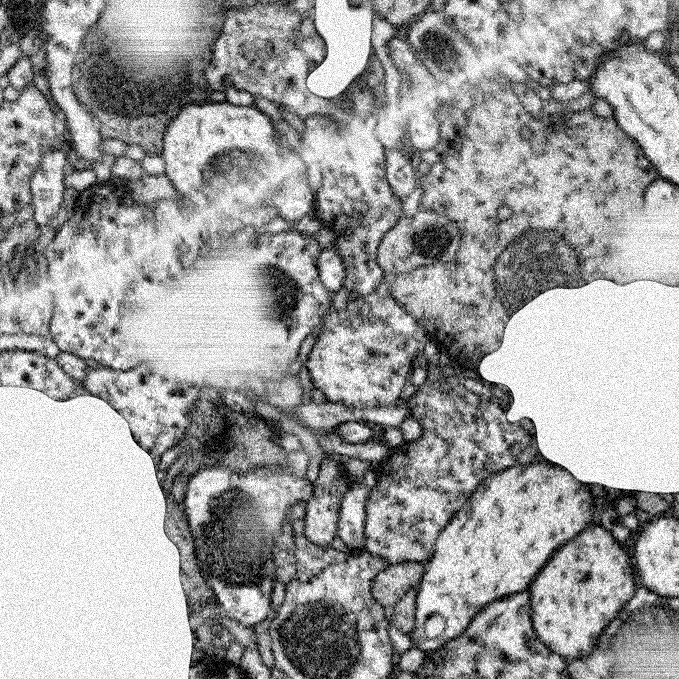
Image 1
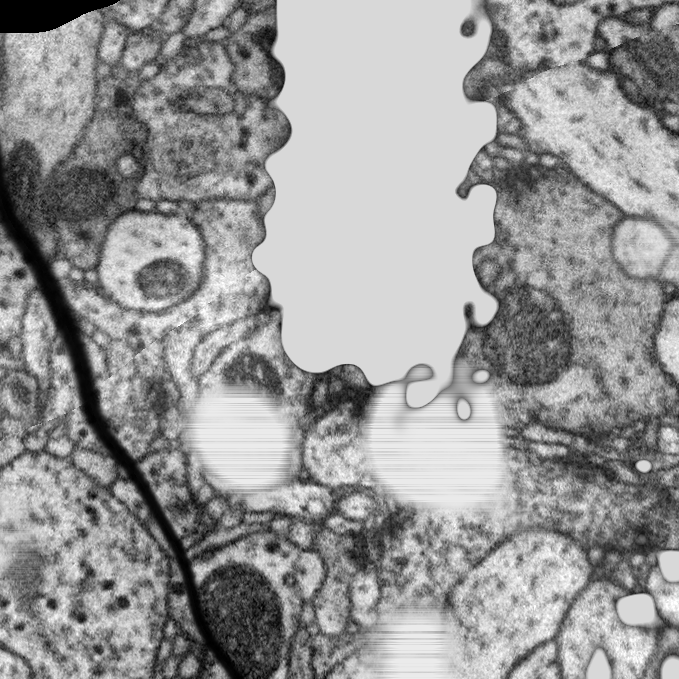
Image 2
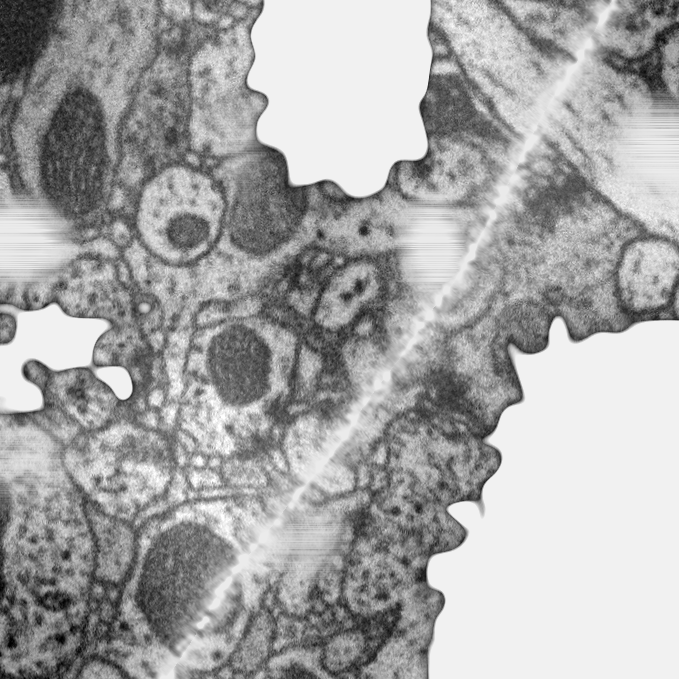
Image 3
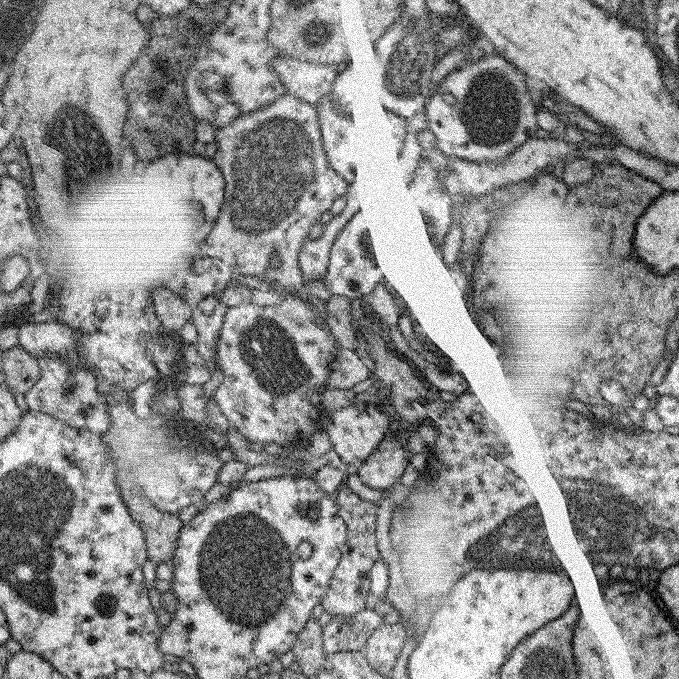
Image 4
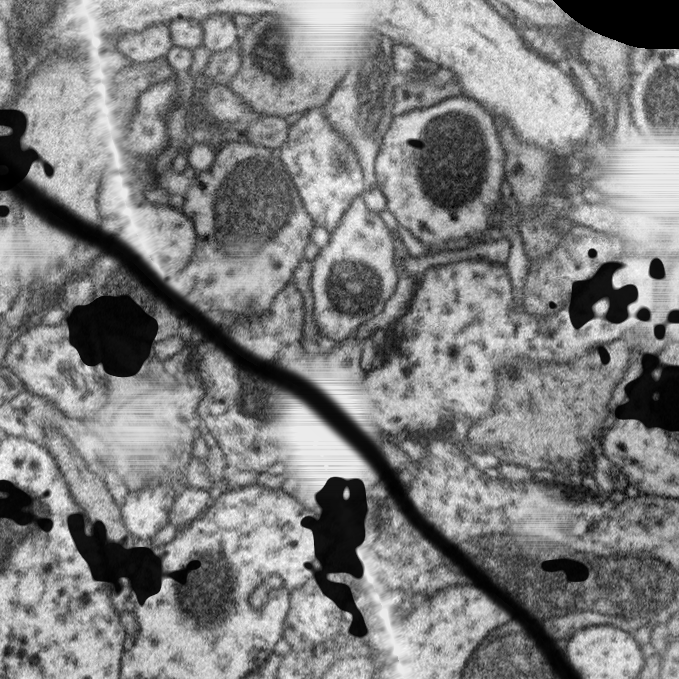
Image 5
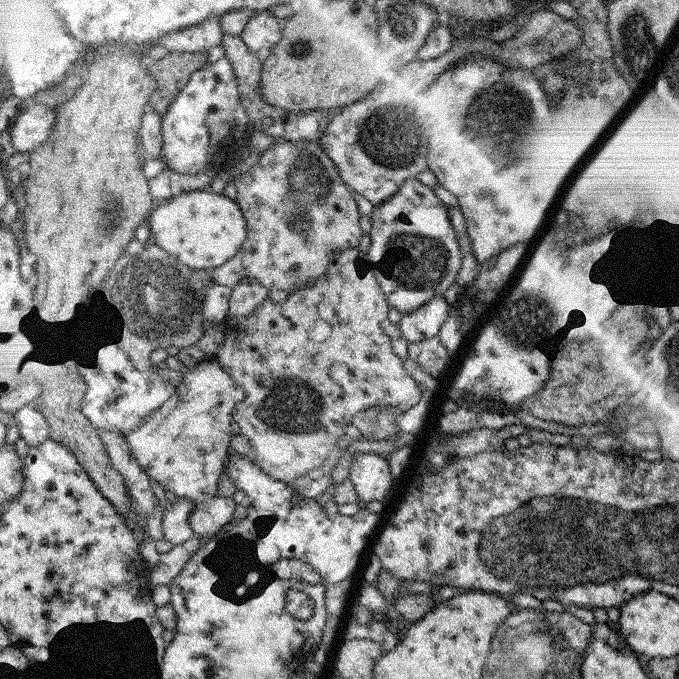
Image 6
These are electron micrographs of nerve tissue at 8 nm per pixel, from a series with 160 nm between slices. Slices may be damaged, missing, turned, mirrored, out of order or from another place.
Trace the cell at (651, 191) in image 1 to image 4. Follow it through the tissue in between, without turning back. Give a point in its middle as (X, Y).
(675, 230)

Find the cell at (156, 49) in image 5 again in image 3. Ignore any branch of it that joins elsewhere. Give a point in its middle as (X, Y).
(177, 3)

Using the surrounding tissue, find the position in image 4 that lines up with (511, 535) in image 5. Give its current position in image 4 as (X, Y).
(575, 470)

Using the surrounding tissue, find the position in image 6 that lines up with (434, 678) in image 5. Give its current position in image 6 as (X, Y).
(461, 673)

